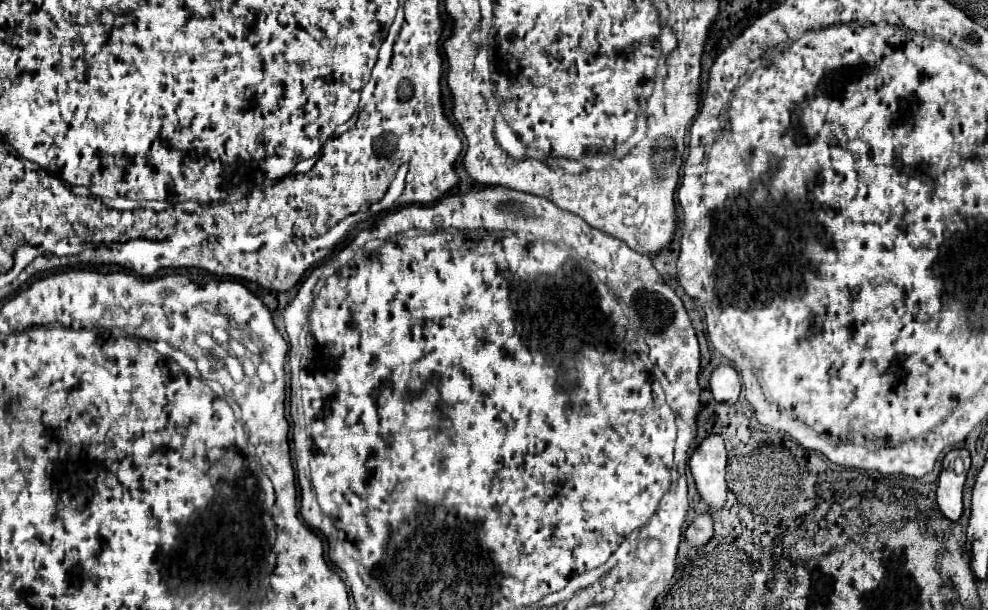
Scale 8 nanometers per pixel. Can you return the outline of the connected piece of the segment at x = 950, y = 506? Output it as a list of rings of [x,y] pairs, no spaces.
[[[953,449],[943,459],[937,489],[937,505],[941,513],[951,521],[957,521],[963,513],[963,487],[969,465],[971,457],[967,449]]]

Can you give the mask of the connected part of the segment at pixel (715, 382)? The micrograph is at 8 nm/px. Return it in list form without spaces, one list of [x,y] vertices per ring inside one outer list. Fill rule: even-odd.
[[[719,365],[711,373],[711,393],[719,403],[735,403],[741,391],[741,375],[733,365]]]

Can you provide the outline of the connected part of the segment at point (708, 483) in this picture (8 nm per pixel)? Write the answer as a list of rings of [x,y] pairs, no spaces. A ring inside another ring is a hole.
[[[709,435],[691,455],[689,467],[695,479],[697,493],[709,507],[709,515],[725,507],[727,489],[727,451],[719,435]]]

